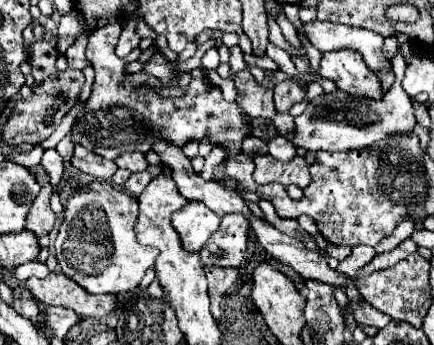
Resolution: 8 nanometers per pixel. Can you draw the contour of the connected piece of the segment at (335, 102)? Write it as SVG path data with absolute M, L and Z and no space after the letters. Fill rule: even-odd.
M397 73L397 81L383 95L383 99L367 99L353 97L349 93L337 91L335 95L317 95L309 101L303 115L293 119L295 127L289 141L295 147L303 147L307 151L349 151L369 147L373 141L381 141L389 133L405 133L413 131L415 115L409 101L409 95L401 87L401 77Z

